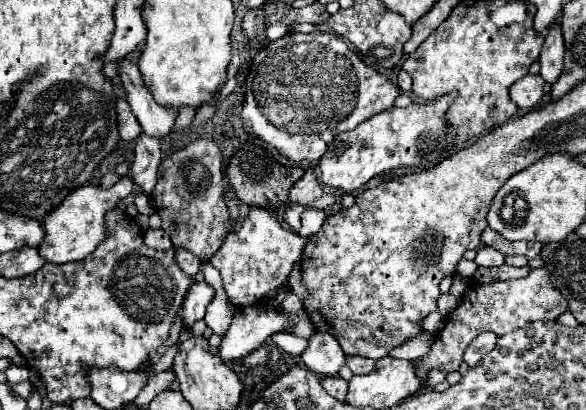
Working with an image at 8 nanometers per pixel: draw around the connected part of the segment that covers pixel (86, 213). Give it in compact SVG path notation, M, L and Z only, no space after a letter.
M122 176L120 182L114 184L110 190L104 190L102 186L86 184L82 188L76 188L74 192L70 192L70 196L64 198L62 206L52 210L52 214L48 214L44 220L46 238L44 238L42 246L38 248L40 256L46 258L48 262L64 264L64 262L82 260L88 254L92 254L96 250L96 246L106 240L106 234L108 234L104 216L110 210L114 210L120 200L130 196L132 190L134 190L134 182L128 176Z

